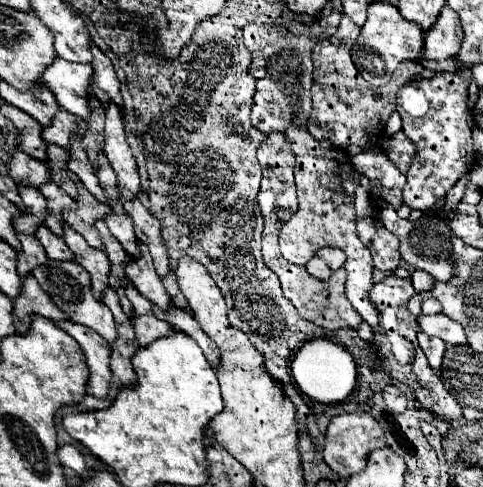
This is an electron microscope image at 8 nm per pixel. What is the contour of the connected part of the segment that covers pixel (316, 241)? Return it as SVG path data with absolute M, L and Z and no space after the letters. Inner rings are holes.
M289 126L285 136L291 142L295 158L297 158L295 184L297 184L299 210L279 232L281 254L293 264L307 264L309 258L323 246L341 248L347 254L345 270L349 270L345 294L349 302L353 304L353 308L361 314L361 318L373 328L375 334L379 334L381 332L379 310L369 298L369 290L373 286L373 280L371 280L373 260L371 260L369 250L361 244L355 232L355 208L353 208L355 196L353 194L355 194L357 182L351 178L349 154L339 146L331 146L331 142L315 140L311 134L307 134L305 128L299 128L299 126Z

